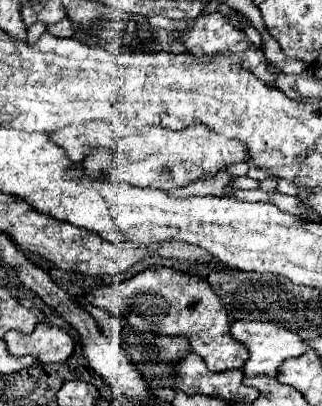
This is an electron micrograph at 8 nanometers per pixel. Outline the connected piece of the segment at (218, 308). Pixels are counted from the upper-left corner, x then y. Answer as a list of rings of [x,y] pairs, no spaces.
[[[147,267],[131,279],[115,285],[97,287],[87,295],[91,305],[107,309],[127,323],[135,331],[155,331],[161,335],[187,335],[193,353],[203,357],[209,369],[241,369],[249,351],[241,341],[229,333],[231,317],[225,303],[215,295],[207,279],[199,273],[183,273],[171,267]]]

